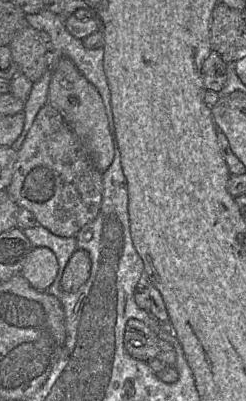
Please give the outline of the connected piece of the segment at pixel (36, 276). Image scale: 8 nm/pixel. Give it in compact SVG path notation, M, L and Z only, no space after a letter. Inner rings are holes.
M47 247L33 248L21 271L22 276L36 290L46 291L58 275L58 261Z

